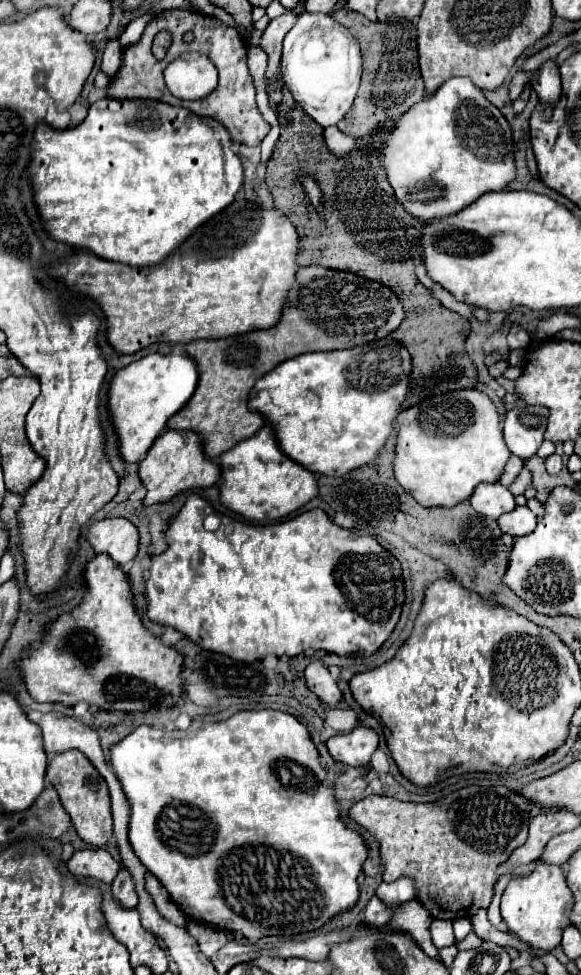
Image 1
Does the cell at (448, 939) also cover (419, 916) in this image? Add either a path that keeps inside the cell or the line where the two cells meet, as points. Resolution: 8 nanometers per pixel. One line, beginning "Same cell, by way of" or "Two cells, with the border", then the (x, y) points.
Two cells, with the border (434, 919), (434, 921), (431, 923), (430, 934), (431, 939), (435, 944), (435, 947), (438, 948)

